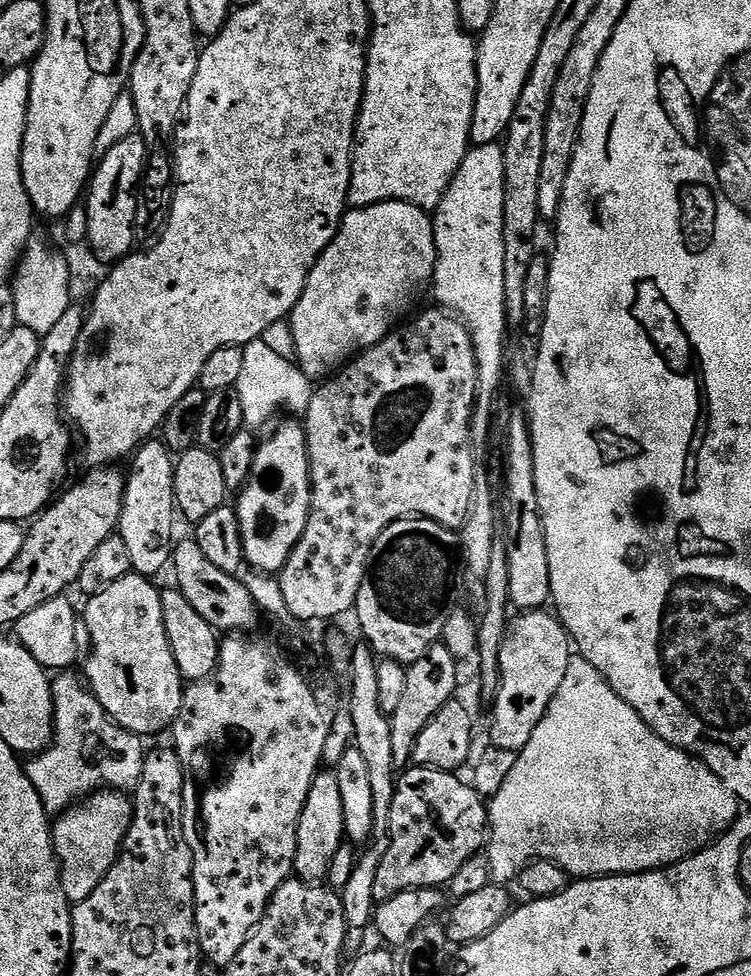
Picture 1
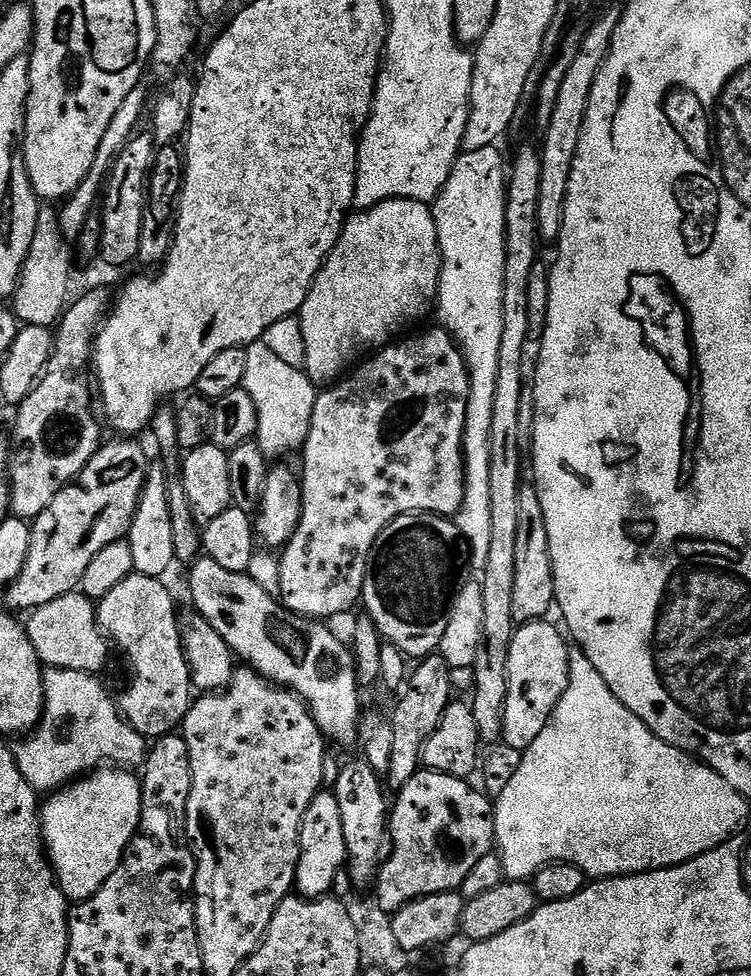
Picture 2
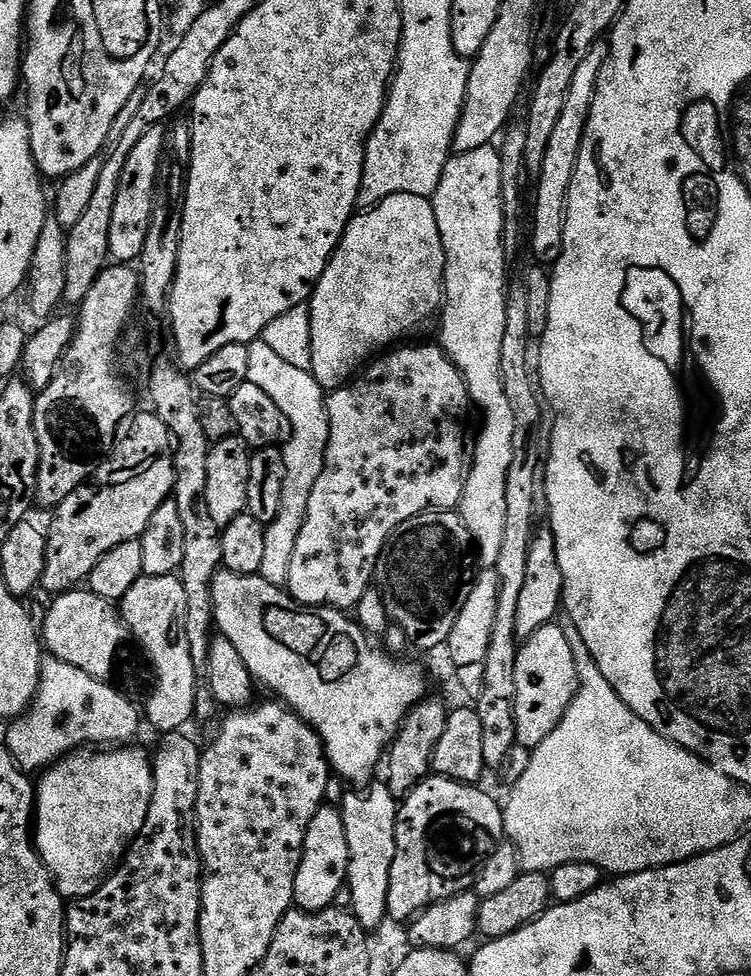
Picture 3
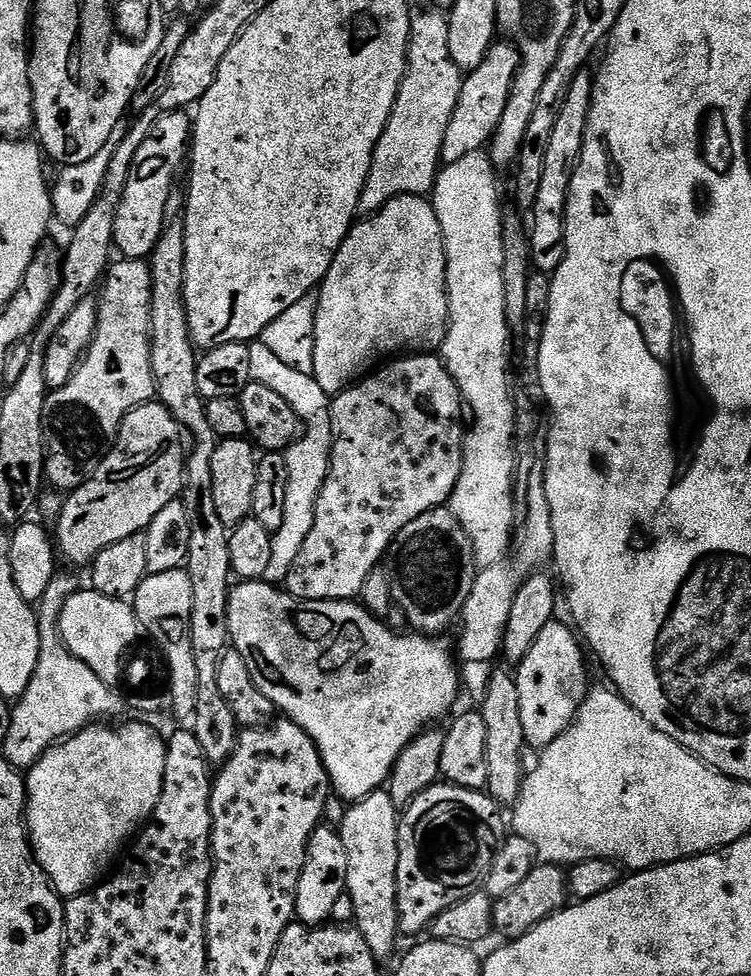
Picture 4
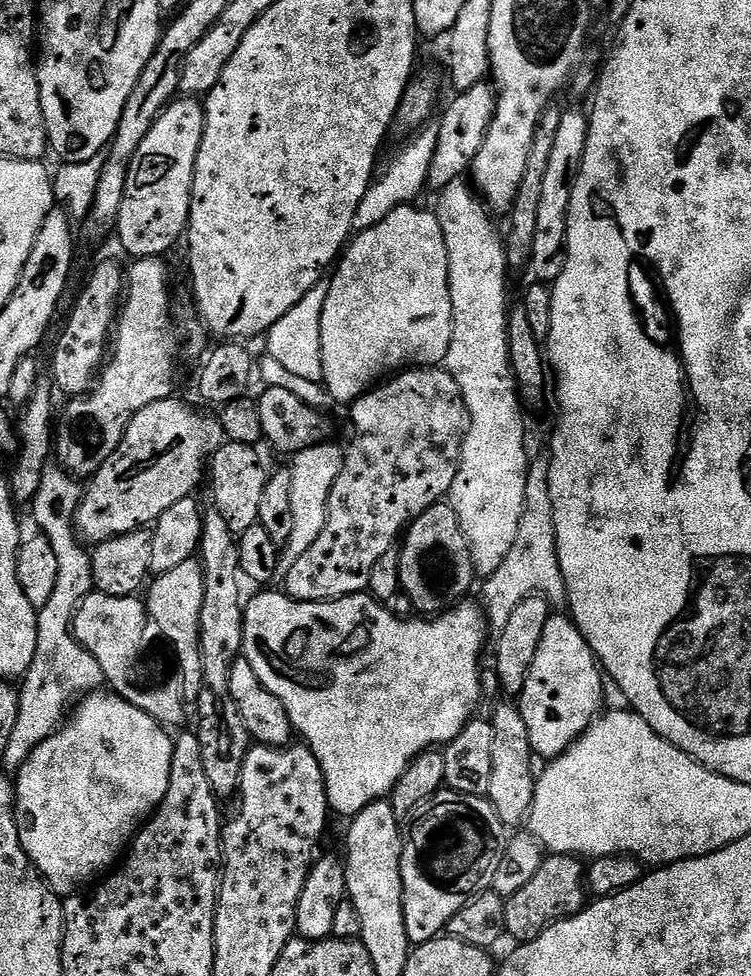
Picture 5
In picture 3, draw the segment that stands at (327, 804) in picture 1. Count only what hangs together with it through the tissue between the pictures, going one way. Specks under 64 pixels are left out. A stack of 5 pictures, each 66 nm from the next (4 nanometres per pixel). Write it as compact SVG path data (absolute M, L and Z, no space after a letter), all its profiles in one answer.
M322 806L310 818L298 878L294 878L294 904L302 912L321 912L333 907L338 890L346 886L350 866L350 846L346 842L346 826L339 807Z

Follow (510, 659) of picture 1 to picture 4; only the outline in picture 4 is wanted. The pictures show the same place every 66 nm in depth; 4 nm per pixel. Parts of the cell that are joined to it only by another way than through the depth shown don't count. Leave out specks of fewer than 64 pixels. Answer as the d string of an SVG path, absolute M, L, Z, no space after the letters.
M553 622L543 628L542 634L538 634L538 642L530 646L530 654L526 654L526 658L515 669L518 706L522 706L525 745L543 750L553 744L572 725L578 710L584 705L584 698L590 691L590 683L588 684L588 668L584 665L584 654L580 648L582 649L581 643L571 627Z

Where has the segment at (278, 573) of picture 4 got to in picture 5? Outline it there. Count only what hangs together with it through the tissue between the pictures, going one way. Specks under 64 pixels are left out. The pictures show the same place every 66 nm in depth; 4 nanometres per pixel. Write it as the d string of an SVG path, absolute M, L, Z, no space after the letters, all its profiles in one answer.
M325 442L315 444L312 448L307 448L295 453L291 457L292 464L288 468L290 474L290 514L293 515L293 529L290 530L290 538L287 544L283 545L283 555L289 561L302 558L310 546L314 546L315 539L322 532L322 526L326 522L326 502L330 496L330 490L334 484L334 478L342 468L344 454L341 445Z

